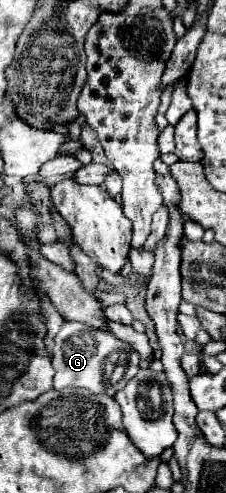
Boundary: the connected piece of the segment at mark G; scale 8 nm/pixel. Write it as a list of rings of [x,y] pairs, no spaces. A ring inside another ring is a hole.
[[[68,321],[60,327],[58,335],[54,337],[52,353],[54,353],[52,367],[56,369],[54,389],[86,387],[92,393],[106,393],[110,397],[138,373],[138,363],[140,363],[138,353],[128,343],[116,339],[110,331],[92,329],[86,327],[84,323],[74,323],[74,321]],[[110,359],[116,359],[114,371],[106,369]]]

